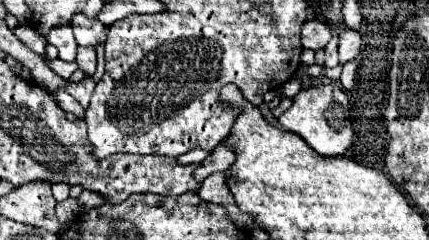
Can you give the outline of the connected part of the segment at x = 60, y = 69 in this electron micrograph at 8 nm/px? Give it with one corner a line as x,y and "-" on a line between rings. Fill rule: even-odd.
51,60
51,62
47,62
47,66
57,74
57,76
61,76
61,78
69,78
75,70
77,70
77,66
73,64
73,62
63,62
63,60

